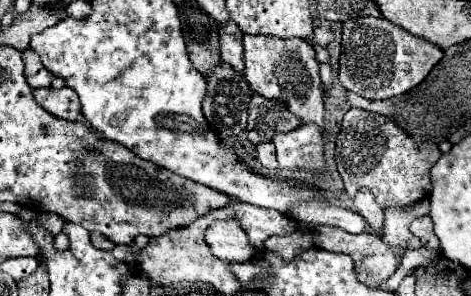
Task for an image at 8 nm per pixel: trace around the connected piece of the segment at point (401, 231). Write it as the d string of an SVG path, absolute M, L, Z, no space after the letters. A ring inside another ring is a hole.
M429 201L413 203L407 209L391 207L385 211L385 223L383 223L383 241L389 245L395 253L405 253L409 249L419 249L421 243L415 235L411 235L409 225L413 219L429 213Z

